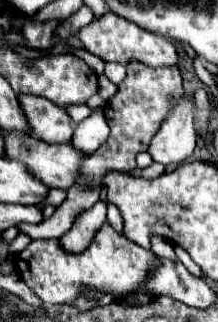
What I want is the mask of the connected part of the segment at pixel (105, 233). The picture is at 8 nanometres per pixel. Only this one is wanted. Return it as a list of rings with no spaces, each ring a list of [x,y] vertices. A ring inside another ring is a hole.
[[[108,221],[100,227],[90,247],[82,253],[68,253],[58,239],[34,241],[34,249],[30,251],[34,253],[26,261],[28,269],[20,273],[20,277],[32,289],[32,293],[44,301],[44,305],[72,303],[80,295],[82,285],[106,289],[106,293],[114,297],[126,297],[136,291],[140,281],[144,281],[146,271],[156,265],[156,257],[150,249],[138,247],[136,243],[114,231]]]

